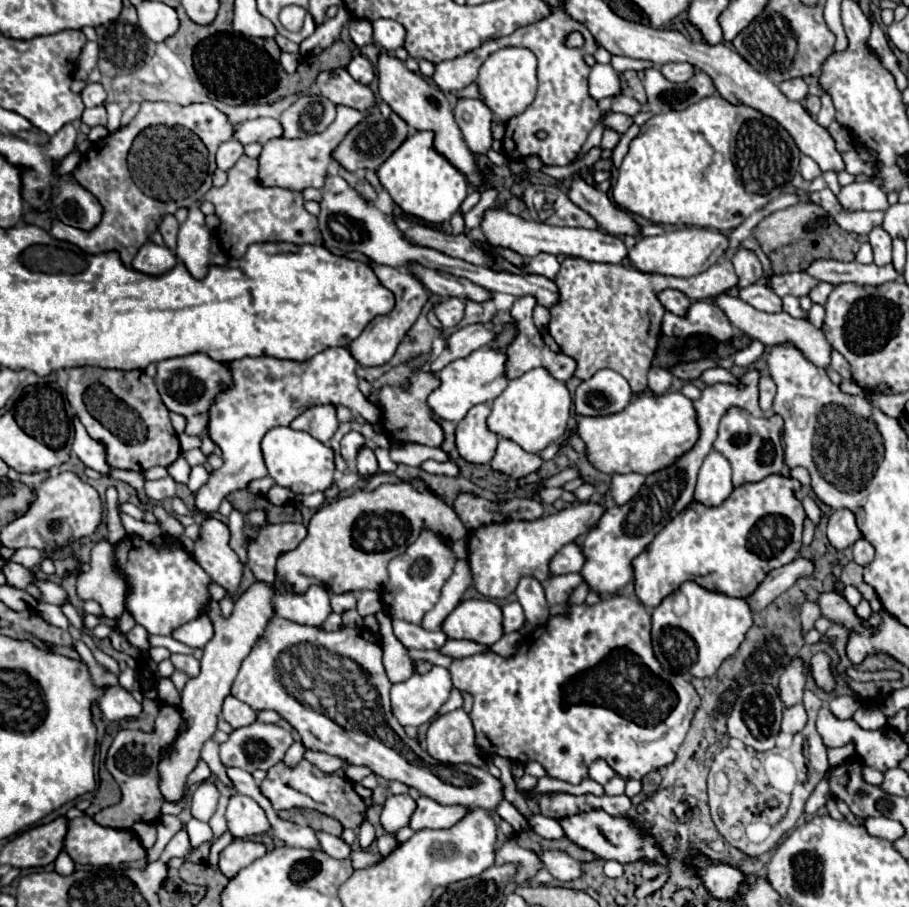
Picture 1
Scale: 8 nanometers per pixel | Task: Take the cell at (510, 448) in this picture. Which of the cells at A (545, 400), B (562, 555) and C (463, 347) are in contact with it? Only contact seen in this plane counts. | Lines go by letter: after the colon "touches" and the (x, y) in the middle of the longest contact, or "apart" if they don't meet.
A: touches (518, 445)
B: apart
C: apart

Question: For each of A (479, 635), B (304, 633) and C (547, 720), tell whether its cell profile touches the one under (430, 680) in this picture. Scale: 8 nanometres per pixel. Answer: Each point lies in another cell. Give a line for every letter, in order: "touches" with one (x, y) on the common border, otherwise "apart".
A: apart
B: touches (391, 708)
C: touches (451, 678)

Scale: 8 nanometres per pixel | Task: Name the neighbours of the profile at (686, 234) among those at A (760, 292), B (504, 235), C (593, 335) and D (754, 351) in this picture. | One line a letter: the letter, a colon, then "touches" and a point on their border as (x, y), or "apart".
A: apart
B: touches (628, 259)
C: touches (674, 276)
D: apart

